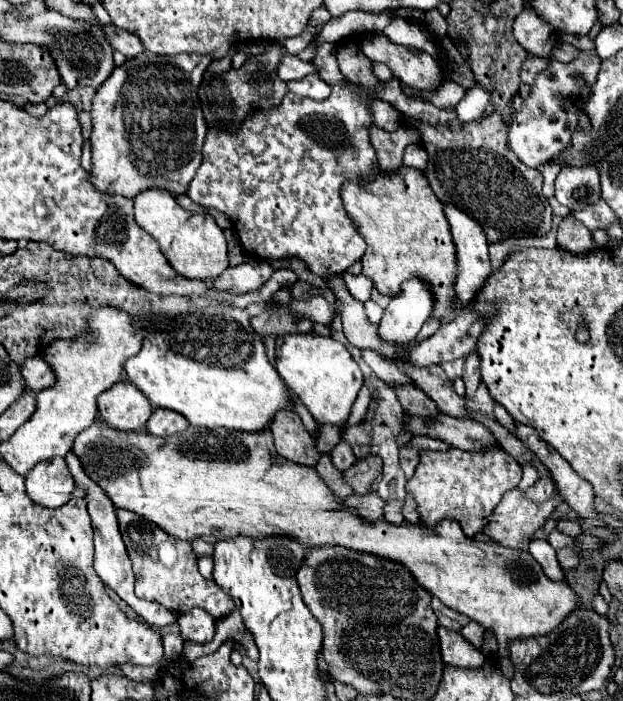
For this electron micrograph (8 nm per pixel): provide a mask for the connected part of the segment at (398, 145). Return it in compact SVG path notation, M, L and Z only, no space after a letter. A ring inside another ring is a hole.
M375 125L371 127L371 139L379 157L379 167L383 173L397 173L397 169L401 167L401 159L403 159L403 151L407 145L411 145L415 139L413 135L419 135L417 129L413 127L401 127L397 129L397 133L385 133L379 131Z

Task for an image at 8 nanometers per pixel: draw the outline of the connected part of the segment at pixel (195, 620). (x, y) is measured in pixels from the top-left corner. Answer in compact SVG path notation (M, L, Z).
M193 609L185 615L177 617L177 625L181 627L181 637L191 643L209 643L215 637L215 619L201 609Z

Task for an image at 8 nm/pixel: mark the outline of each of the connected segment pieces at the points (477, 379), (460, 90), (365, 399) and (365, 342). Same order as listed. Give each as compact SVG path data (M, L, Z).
M469 353L469 357L465 359L463 381L465 381L465 397L473 397L477 385L481 383L481 375L479 375L479 369L477 369L477 355L475 353Z
M445 81L445 85L441 85L441 89L437 91L417 91L417 89L411 89L407 87L405 83L401 83L405 93L411 95L413 99L425 99L427 103L433 103L437 105L437 109L455 109L459 105L459 101L465 97L465 87L461 87L459 83L455 81Z
M363 384L363 386L364 387L360 389L358 396L355 400L355 403L352 406L349 419L344 430L359 423L367 412L369 402L371 402L371 396L369 389L365 387L366 385Z
M327 277L331 289L335 291L337 299L343 303L343 311L341 311L341 319L343 319L343 333L349 339L349 343L357 349L373 349L377 353L381 353L383 357L393 357L405 349L393 349L393 345L381 345L381 341L377 341L377 327L371 325L365 317L365 309L361 301L355 301L345 283L343 277Z

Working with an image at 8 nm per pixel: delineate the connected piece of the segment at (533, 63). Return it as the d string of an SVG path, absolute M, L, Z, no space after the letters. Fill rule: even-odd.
M527 55L523 67L520 69L521 82L531 85L539 73L543 73L545 69L549 69L551 65L551 57L535 57L535 55Z

